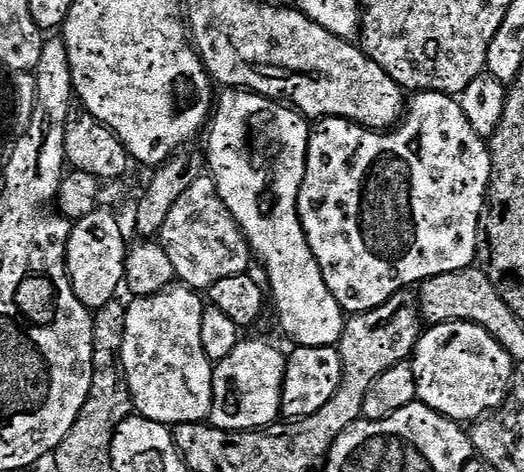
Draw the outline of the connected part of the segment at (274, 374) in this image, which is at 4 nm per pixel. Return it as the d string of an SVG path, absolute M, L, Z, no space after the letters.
M241 339L226 359L215 362L212 371L212 426L231 433L245 433L277 424L282 417L280 400L287 366L285 350L268 341Z

